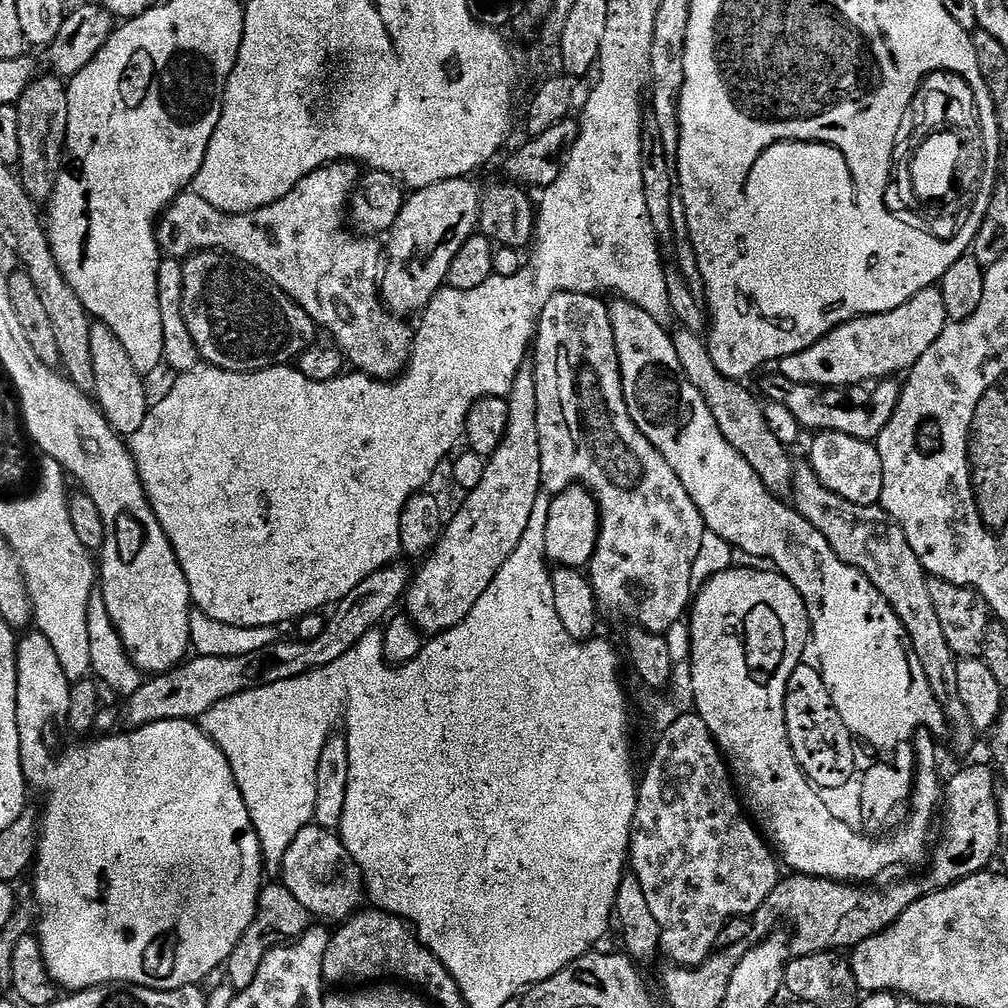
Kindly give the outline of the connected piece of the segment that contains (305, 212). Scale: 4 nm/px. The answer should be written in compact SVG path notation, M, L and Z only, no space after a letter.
M355 163L328 164L306 174L306 178L302 178L302 182L278 202L237 216L220 212L194 190L185 190L168 205L160 217L156 225L156 240L160 243L161 253L174 260L183 261L193 252L221 251L225 256L233 256L235 260L257 268L266 279L274 281L307 314L313 324L323 331L325 328L337 340L335 343L345 361L349 365L353 364L357 373L377 380L391 381L407 368L408 359L412 357L414 328L404 321L407 319L389 312L384 306L380 295L381 241L363 234L353 234L346 223L352 190L361 175L361 169Z

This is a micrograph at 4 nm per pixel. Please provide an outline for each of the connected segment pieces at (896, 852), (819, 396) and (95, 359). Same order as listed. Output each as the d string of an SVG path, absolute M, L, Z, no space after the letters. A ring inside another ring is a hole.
M733 566L699 585L690 605L690 663L694 682L692 700L694 705L696 704L694 712L702 718L702 722L706 722L716 745L727 757L730 775L749 817L758 825L759 831L778 853L779 859L792 867L789 869L793 873L801 876L821 876L824 880L841 882L844 882L844 874L856 874L856 882L872 882L875 881L872 879L879 874L880 868L886 867L888 863L916 864L923 859L925 861L932 840L934 821L904 820L904 816L900 816L900 808L892 804L892 812L888 812L884 820L875 820L877 824L873 826L870 826L870 818L863 815L859 817L858 824L860 823L861 830L865 832L863 835L855 832L852 824L842 822L839 815L829 817L820 806L821 802L816 802L819 797L814 794L814 790L810 790L802 778L801 771L797 771L797 764L792 761L788 735L782 719L782 697L786 682L793 673L796 657L800 655L800 603L798 590L794 590L794 586L779 572L760 573L754 569ZM816 816L820 816L822 822L812 822Z
M779 374L768 376L761 382L763 399L786 406L800 423L801 429L816 428L820 432L841 432L850 438L875 442L886 430L886 422L894 418L894 410L900 401L901 381L896 378L869 380L866 384L854 384L846 388L824 388L821 384L790 382Z
M99 322L93 323L91 327L91 361L94 364L94 377L97 383L94 399L108 419L108 425L122 438L131 438L148 417L145 377L141 376L138 370L134 370L134 362L130 362L130 354L126 354L126 346L118 342L118 334L114 334L114 330Z

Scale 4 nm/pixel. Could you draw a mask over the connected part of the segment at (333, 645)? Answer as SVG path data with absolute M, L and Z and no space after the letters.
M393 562L388 567L380 568L374 574L370 574L370 578L366 578L366 582L358 582L358 586L354 586L354 590L350 590L350 594L346 594L346 598L342 598L339 604L331 609L332 616L327 617L328 625L326 630L322 630L322 634L316 640L302 640L299 638L285 640L285 638L279 638L272 645L264 646L260 650L254 650L253 653L234 657L193 655L180 667L172 668L169 672L161 672L145 679L140 689L132 696L127 697L126 704L128 705L124 704L122 708L123 723L129 729L133 729L153 724L159 720L190 720L196 722L206 714L206 710L218 706L220 700L230 698L234 694L242 694L251 688L260 688L263 684L286 682L290 678L298 678L302 674L318 670L322 666L330 666L330 662L338 662L338 658L342 658L342 654L346 654L354 646L358 646L358 642L367 632L373 631L373 629L383 625L389 619L390 613L393 611L391 608L399 600L401 603L405 599L409 583L410 572L407 572L400 565L400 562Z

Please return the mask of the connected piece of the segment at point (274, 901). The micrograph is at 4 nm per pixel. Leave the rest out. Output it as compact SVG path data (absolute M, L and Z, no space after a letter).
M265 883L260 889L260 907L256 910L256 917L251 926L242 934L238 946L230 954L226 965L228 980L233 984L233 989L242 990L254 982L254 976L258 974L258 968L262 966L264 956L268 951L285 942L291 942L301 936L310 927L310 913L283 883Z

